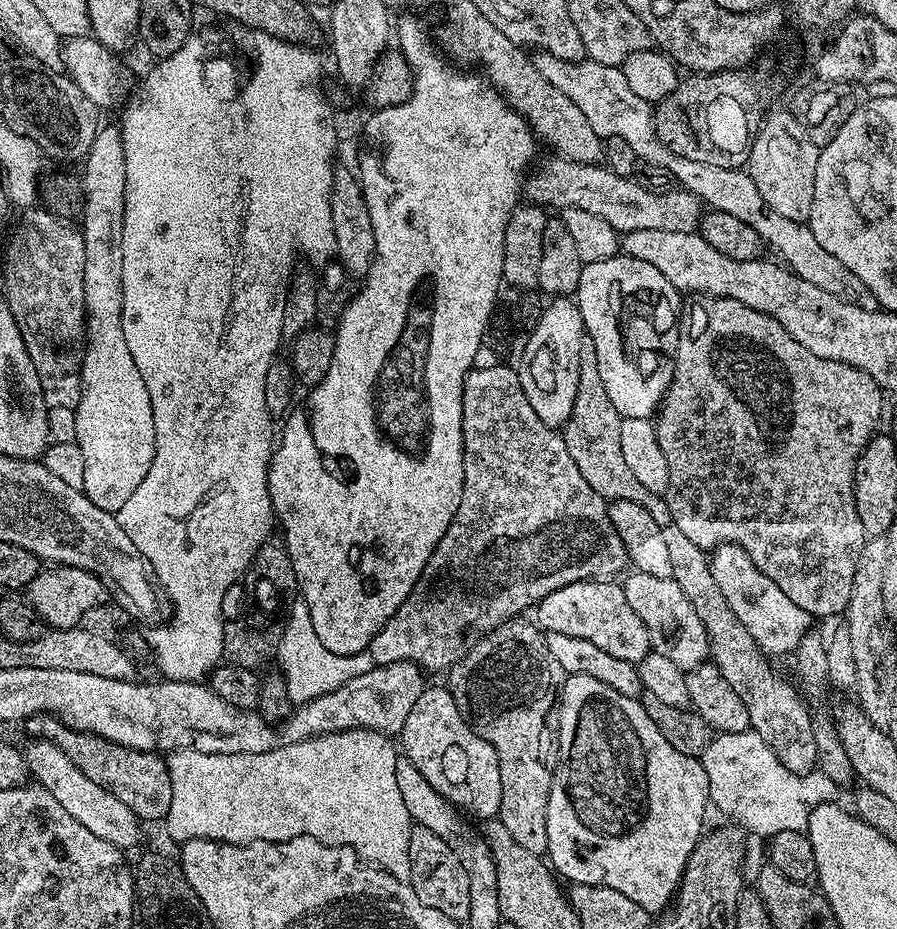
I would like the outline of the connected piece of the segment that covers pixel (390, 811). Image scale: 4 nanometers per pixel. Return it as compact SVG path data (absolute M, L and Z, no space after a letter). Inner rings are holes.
M351 728L345 732L331 732L325 736L315 736L302 742L294 742L285 748L275 748L262 754L202 754L193 748L180 748L176 752L167 753L170 782L172 783L172 805L166 817L168 836L175 842L185 840L217 840L223 844L250 844L255 840L269 840L279 843L295 836L309 836L322 840L325 844L337 844L339 848L353 848L363 860L367 860L389 872L394 878L411 881L410 870L410 830L412 819L402 803L402 794L398 790L398 781L394 774L394 766L398 748L389 737L369 728Z

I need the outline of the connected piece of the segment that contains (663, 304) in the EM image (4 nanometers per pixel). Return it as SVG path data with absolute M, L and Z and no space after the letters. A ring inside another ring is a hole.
M613 258L595 266L580 269L578 290L574 293L580 307L586 335L594 342L594 354L598 354L598 375L606 385L606 395L614 402L614 410L620 417L652 418L664 402L672 381L672 366L676 355L676 343L680 337L681 293L650 262L631 258Z

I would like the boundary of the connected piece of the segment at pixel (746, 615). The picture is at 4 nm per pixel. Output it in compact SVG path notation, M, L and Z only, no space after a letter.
M719 544L717 548L711 549L710 570L718 590L722 590L730 610L734 610L734 618L738 618L738 622L750 630L750 638L754 638L761 652L777 658L783 652L791 654L796 651L798 642L802 642L802 638L810 631L810 617L806 610L802 610L802 606L794 606L794 602L782 594L778 582L770 582L770 578L766 578L766 574L754 566L752 559L741 553L737 544Z

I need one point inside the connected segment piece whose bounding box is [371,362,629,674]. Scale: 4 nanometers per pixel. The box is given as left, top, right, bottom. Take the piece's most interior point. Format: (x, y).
(528, 524)

